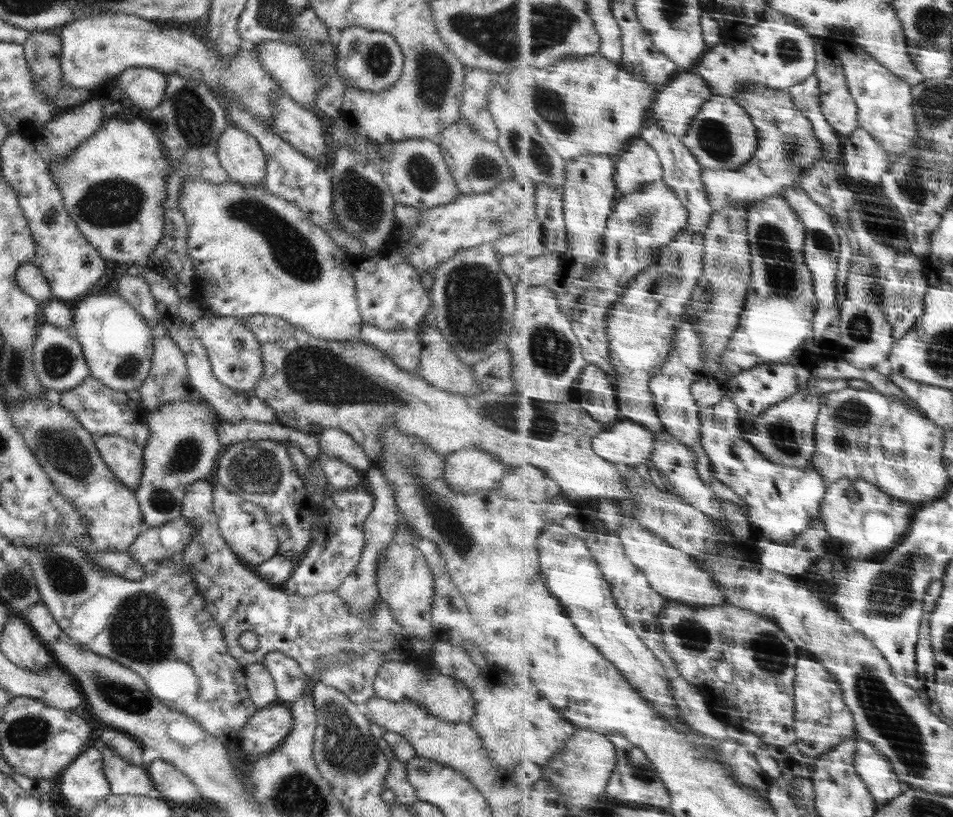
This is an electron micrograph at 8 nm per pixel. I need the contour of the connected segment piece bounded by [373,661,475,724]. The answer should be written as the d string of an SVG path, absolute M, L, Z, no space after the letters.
M386 661L373 682L376 697L392 702L413 700L431 714L454 724L468 723L474 714L474 699L470 689L457 678L440 673L423 675L412 661Z

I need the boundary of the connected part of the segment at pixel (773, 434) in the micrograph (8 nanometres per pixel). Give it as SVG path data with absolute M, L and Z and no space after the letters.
M808 389L793 398L772 405L754 422L754 428L745 432L747 440L776 464L806 469L817 454L817 426L824 403Z

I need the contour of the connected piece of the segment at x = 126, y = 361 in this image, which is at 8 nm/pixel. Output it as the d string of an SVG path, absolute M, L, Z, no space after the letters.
M108 293L84 295L71 304L73 330L75 330L74 337L82 347L90 375L114 391L126 394L128 391L138 390L144 384L146 376L150 374L150 368L152 368L151 357L154 348L152 331L145 323L143 316L135 308L132 308L132 305L127 300Z

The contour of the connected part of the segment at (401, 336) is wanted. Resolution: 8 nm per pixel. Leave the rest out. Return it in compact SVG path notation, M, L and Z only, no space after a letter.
M363 322L360 338L379 351L385 352L400 370L420 377L418 370L420 370L423 335L416 334L413 330L398 329L390 332L378 325Z

